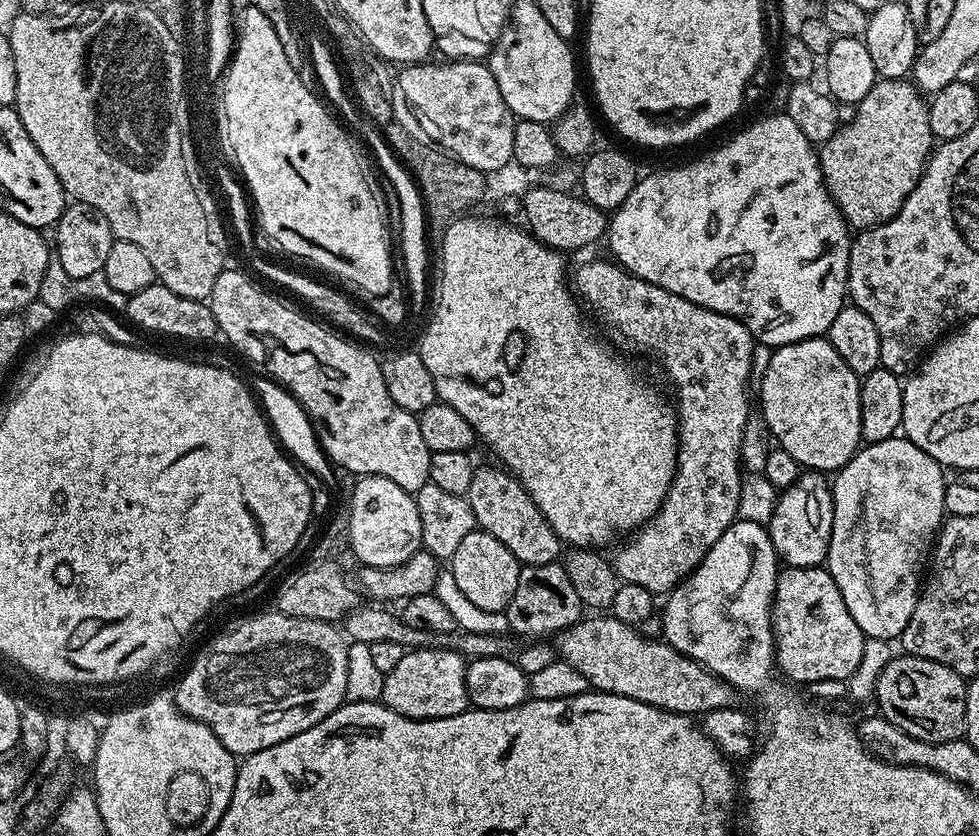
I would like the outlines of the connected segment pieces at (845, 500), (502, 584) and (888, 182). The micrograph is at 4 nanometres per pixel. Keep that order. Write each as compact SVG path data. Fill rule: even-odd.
M897 434L882 442L865 443L831 481L832 533L826 567L842 594L842 602L846 602L846 610L850 610L850 618L858 622L865 637L895 641L902 630L906 630L910 614L914 614L922 577L926 572L926 561L933 551L940 526L946 519L944 475L945 469L934 458L930 458L926 450Z
M479 530L466 534L458 550L454 550L450 561L450 571L458 582L459 589L470 598L479 609L503 612L508 607L510 598L514 598L514 589L518 587L520 561L494 538L494 534L486 534Z
M877 79L870 94L855 105L852 121L841 123L831 138L819 145L824 184L849 229L874 228L893 220L914 190L934 151L928 106L920 89L907 79Z

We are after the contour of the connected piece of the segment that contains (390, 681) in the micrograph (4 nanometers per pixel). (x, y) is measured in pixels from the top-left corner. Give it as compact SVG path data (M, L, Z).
M414 648L405 651L402 662L384 677L382 702L412 720L437 720L468 711L470 701L465 657L449 648Z

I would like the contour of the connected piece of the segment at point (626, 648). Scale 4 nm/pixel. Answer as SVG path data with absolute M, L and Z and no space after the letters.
M610 614L593 616L596 616L593 620L581 619L579 624L572 624L559 633L554 648L559 659L578 670L595 691L613 692L690 717L737 707L736 689L715 676L709 668L683 656L663 639L645 636L639 627L615 620Z

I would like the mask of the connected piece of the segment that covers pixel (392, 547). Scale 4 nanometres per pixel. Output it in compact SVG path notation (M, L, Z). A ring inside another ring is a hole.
M362 476L355 483L356 485L352 488L352 509L347 513L350 518L347 543L350 545L351 554L353 552L361 560L361 565L369 568L398 566L398 562L406 562L406 558L421 551L422 522L418 518L415 495L402 490L402 486L398 486L398 482L390 482L390 478L381 476Z

